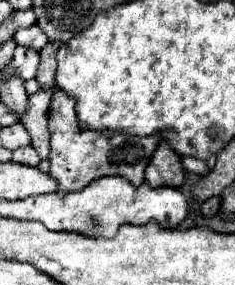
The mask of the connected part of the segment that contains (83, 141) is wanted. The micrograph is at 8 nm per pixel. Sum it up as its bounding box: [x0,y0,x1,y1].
[49,91,161,193]

